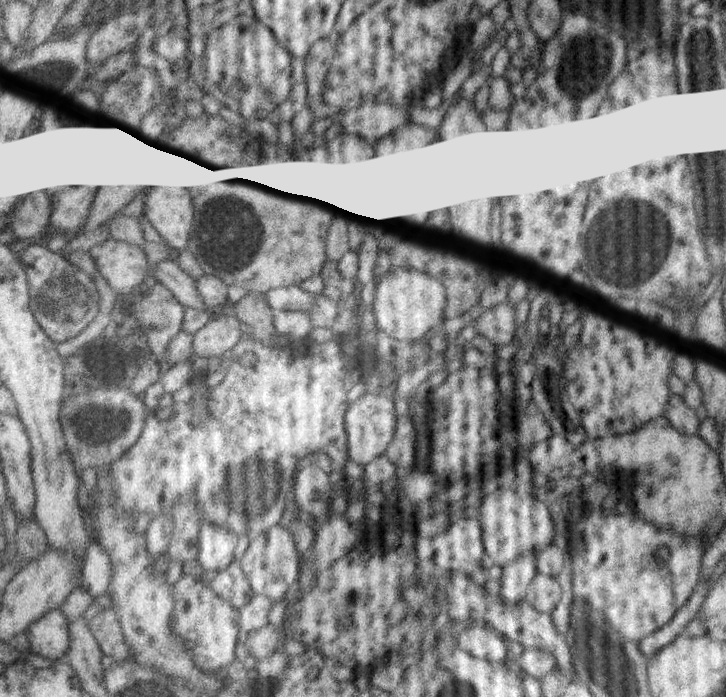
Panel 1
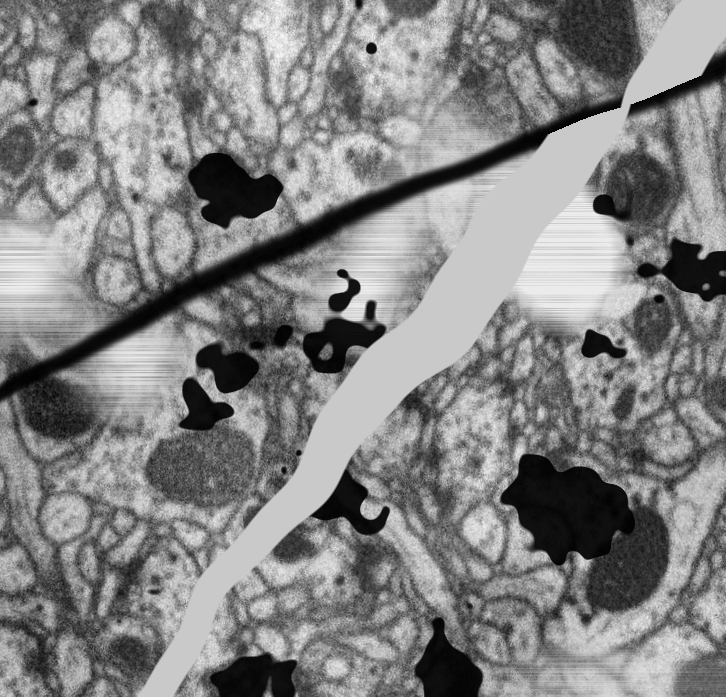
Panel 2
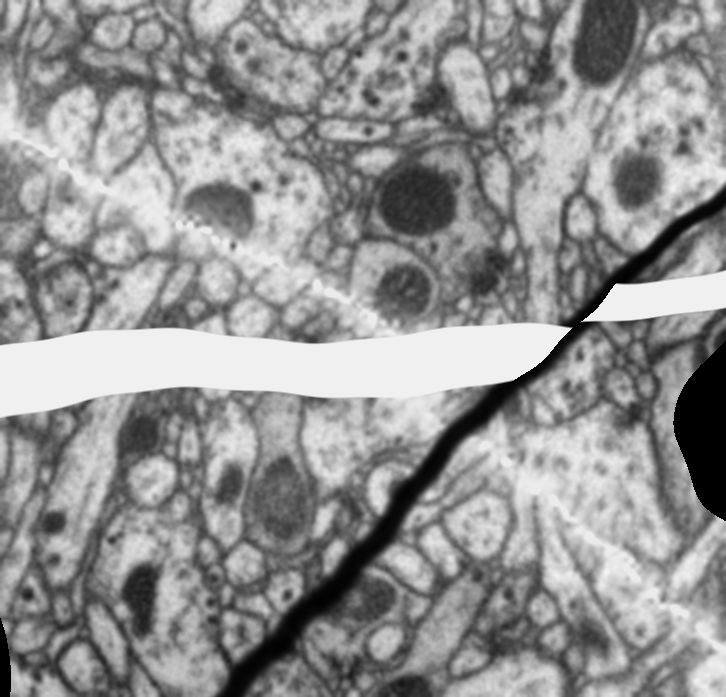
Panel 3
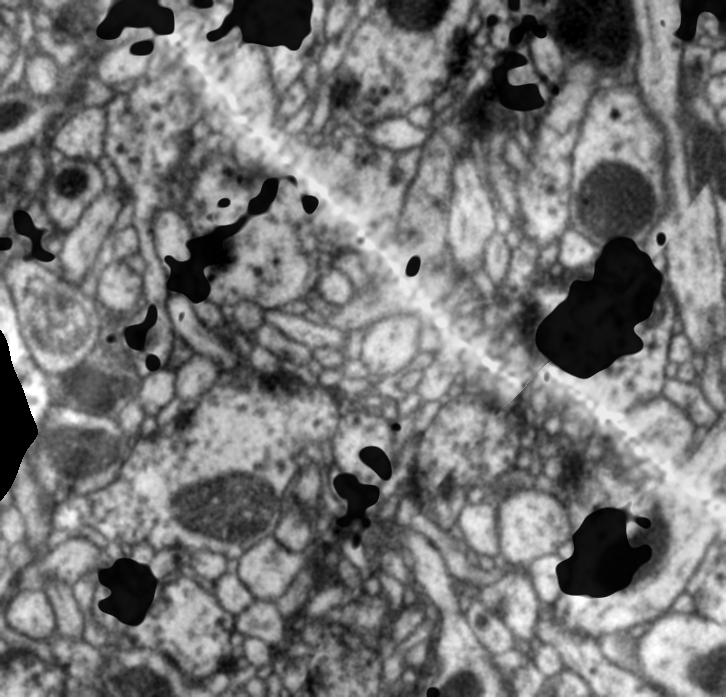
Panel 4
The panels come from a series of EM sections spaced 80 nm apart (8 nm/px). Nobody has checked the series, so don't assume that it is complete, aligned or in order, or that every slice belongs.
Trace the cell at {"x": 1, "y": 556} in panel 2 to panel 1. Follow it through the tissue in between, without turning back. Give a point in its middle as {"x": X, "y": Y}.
{"x": 51, "y": 637}

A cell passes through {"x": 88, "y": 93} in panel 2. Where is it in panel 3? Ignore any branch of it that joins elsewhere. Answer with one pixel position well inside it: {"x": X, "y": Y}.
{"x": 73, "y": 118}

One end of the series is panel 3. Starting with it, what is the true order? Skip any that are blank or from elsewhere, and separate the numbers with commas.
3, 1, 4, 2

